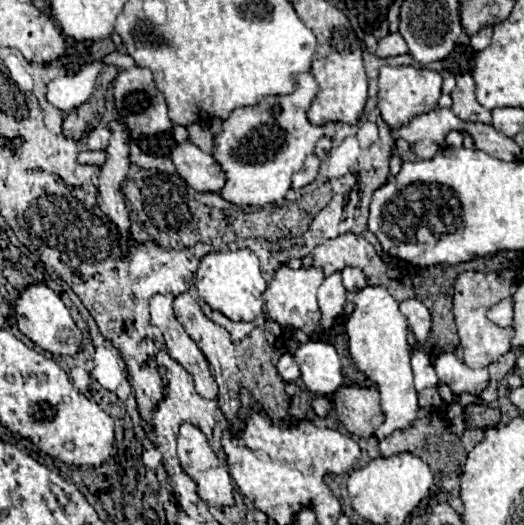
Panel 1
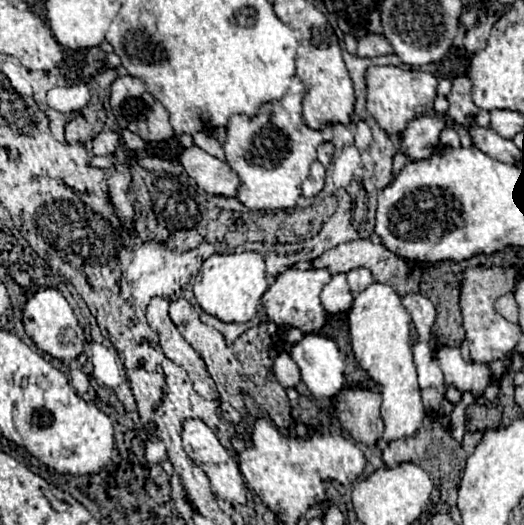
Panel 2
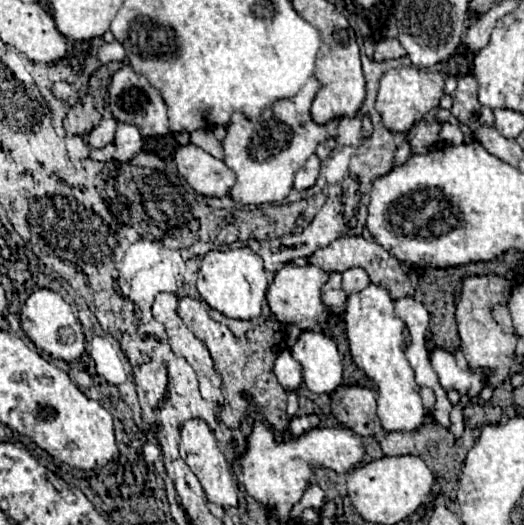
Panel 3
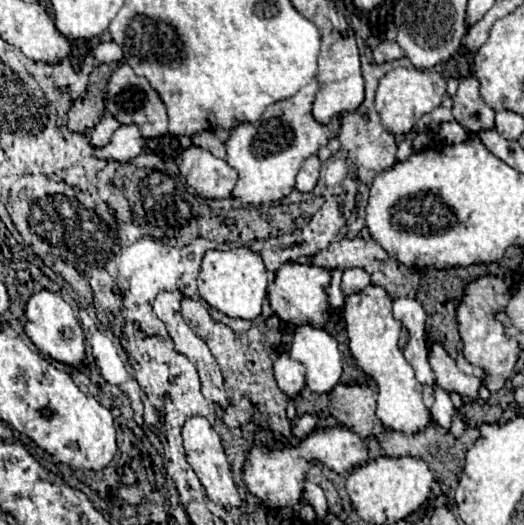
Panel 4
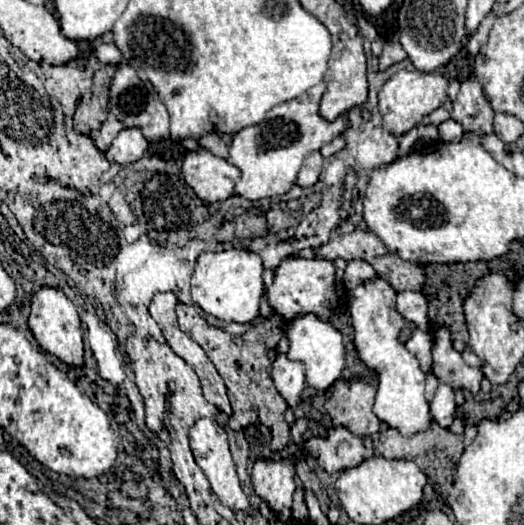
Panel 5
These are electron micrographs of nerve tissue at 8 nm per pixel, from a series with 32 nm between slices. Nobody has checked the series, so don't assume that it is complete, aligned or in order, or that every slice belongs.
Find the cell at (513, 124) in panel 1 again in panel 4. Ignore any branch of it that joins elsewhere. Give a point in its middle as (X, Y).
(509, 124)

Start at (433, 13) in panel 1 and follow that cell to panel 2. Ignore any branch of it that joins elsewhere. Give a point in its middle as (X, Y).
(421, 16)

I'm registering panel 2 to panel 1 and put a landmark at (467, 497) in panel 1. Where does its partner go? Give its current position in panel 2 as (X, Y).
(465, 505)

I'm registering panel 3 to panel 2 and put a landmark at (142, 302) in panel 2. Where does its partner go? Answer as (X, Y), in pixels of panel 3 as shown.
(145, 299)

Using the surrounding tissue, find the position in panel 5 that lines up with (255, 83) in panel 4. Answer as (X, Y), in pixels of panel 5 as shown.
(261, 84)

